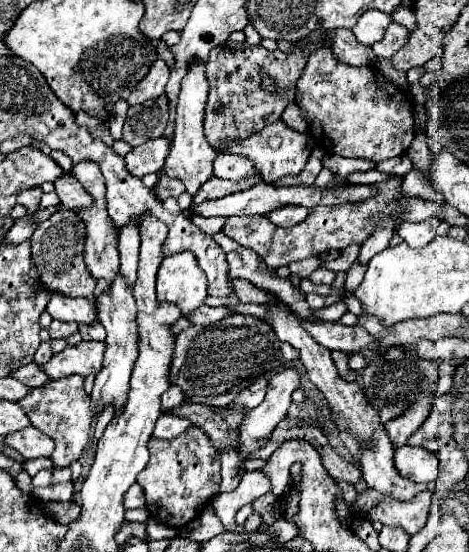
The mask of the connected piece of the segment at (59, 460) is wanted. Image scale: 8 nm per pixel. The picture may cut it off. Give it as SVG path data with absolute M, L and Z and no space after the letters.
M70 375L58 381L48 381L42 387L30 389L30 393L22 399L16 401L22 411L30 417L32 425L46 433L54 443L54 453L52 453L52 463L56 469L70 467L74 461L80 459L82 451L92 439L92 425L94 425L94 413L92 413L92 403L90 395L84 391L84 379L78 375Z

